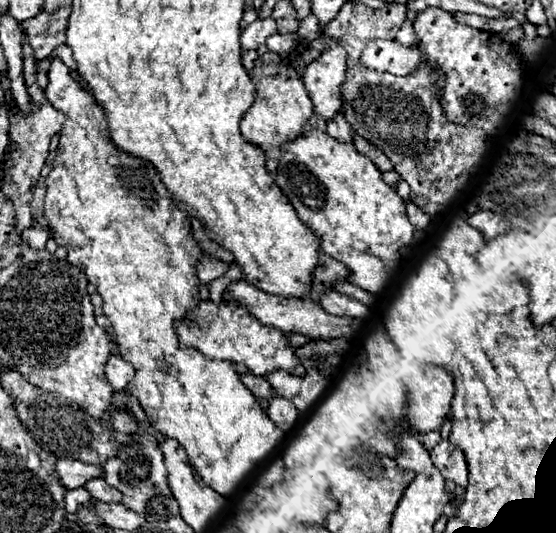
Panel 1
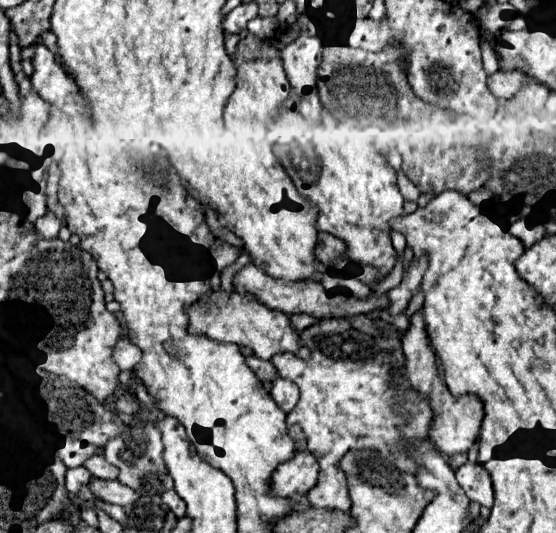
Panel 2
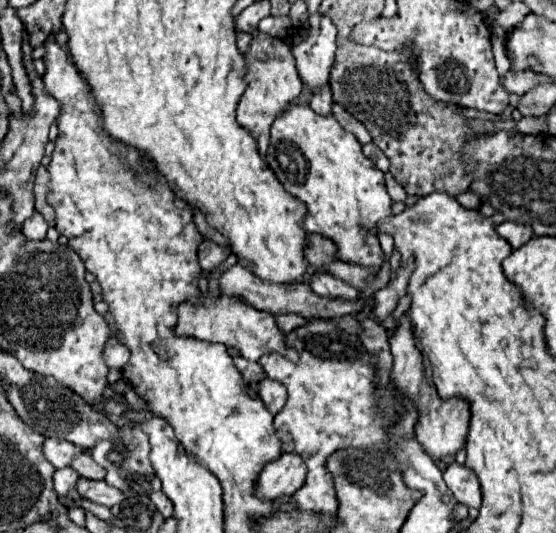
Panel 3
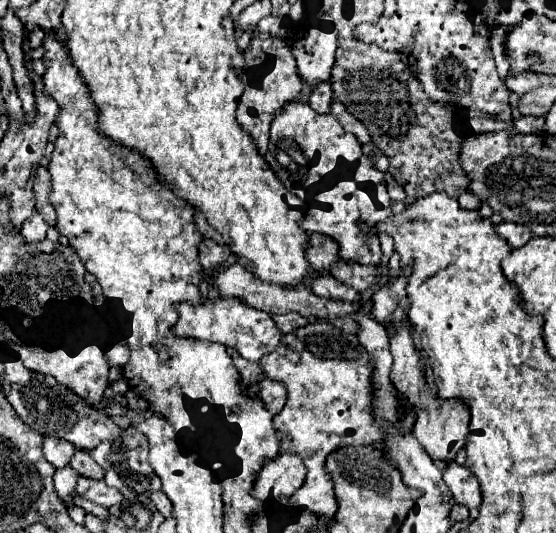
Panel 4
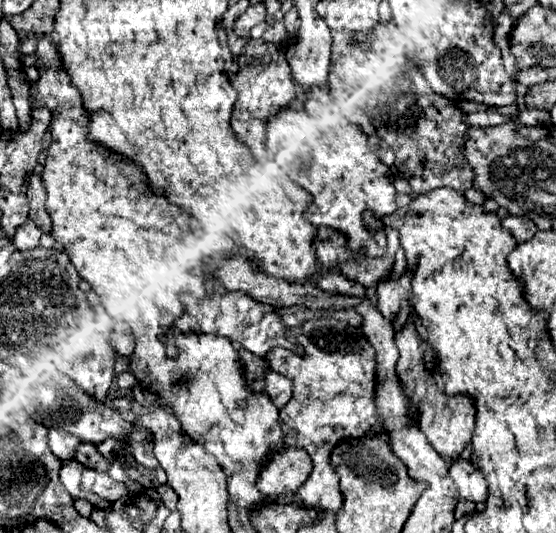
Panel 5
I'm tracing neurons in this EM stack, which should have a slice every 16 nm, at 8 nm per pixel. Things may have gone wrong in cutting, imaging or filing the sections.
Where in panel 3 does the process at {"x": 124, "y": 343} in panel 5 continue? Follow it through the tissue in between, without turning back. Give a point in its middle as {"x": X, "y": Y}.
{"x": 116, "y": 356}

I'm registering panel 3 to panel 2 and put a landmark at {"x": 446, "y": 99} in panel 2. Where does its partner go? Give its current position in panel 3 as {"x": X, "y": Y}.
{"x": 458, "y": 96}

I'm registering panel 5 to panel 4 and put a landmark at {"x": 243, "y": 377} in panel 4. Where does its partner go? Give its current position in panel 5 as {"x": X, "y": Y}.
{"x": 249, "y": 371}

